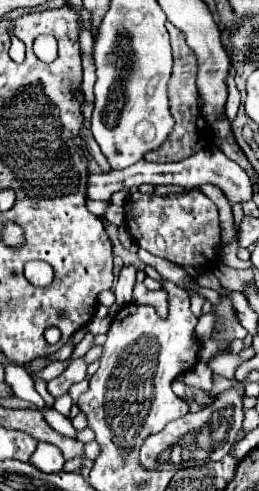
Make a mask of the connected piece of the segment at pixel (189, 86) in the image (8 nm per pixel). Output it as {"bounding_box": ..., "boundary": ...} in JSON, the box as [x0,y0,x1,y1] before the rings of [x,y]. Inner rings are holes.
{"bounding_box":[144,22,209,162],"boundary":[[[167,22],[167,30],[169,30],[169,36],[171,36],[171,48],[173,48],[173,72],[171,72],[171,78],[169,78],[167,90],[169,90],[169,108],[171,108],[171,114],[175,118],[175,128],[167,136],[165,144],[161,144],[157,150],[145,155],[144,159],[149,160],[149,162],[169,162],[169,160],[175,162],[175,160],[183,160],[197,154],[205,146],[199,132],[207,132],[207,140],[209,140],[209,126],[207,126],[207,122],[203,120],[203,116],[197,108],[197,86],[195,86],[197,58],[187,45],[184,34],[175,28],[171,22]]]}

